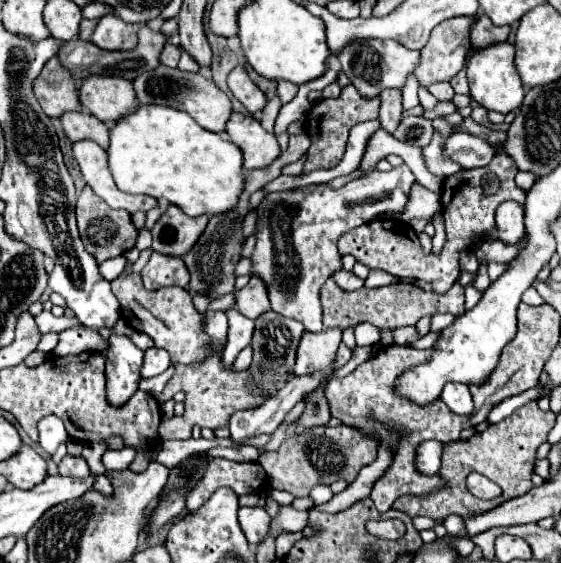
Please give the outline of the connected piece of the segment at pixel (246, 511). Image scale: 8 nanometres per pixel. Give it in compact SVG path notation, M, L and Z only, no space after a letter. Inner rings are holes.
M242 507L238 511L240 527L248 539L250 545L258 545L262 539L268 537L270 527L270 515L262 507Z

